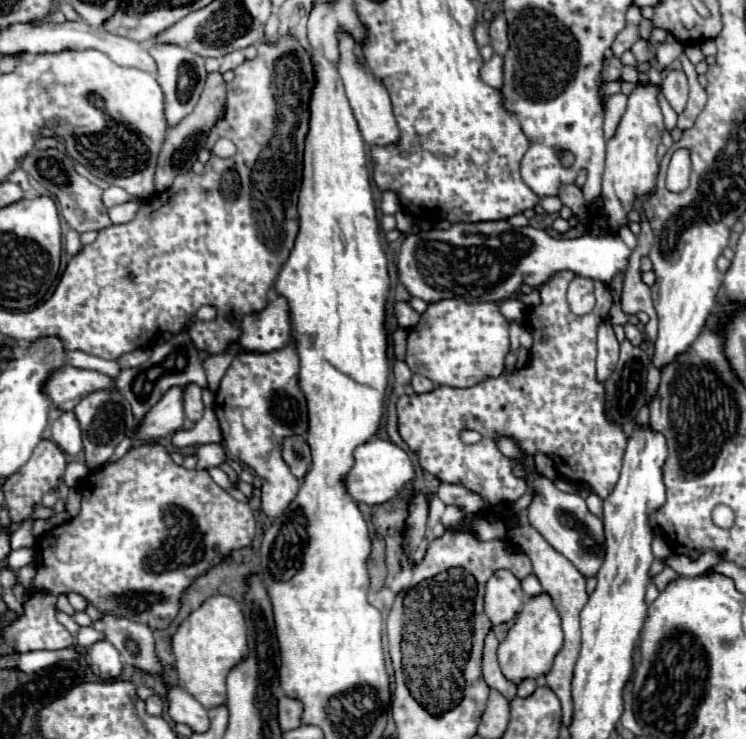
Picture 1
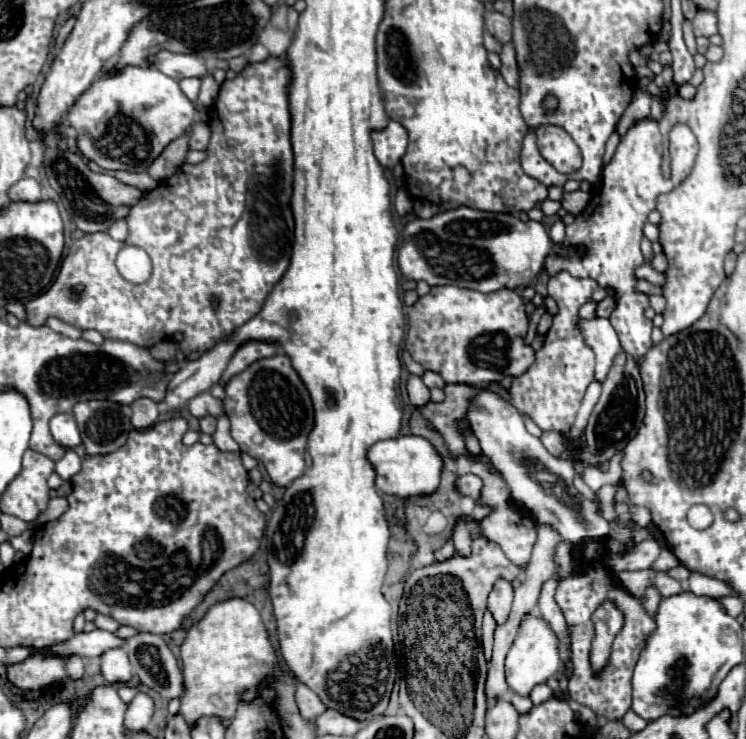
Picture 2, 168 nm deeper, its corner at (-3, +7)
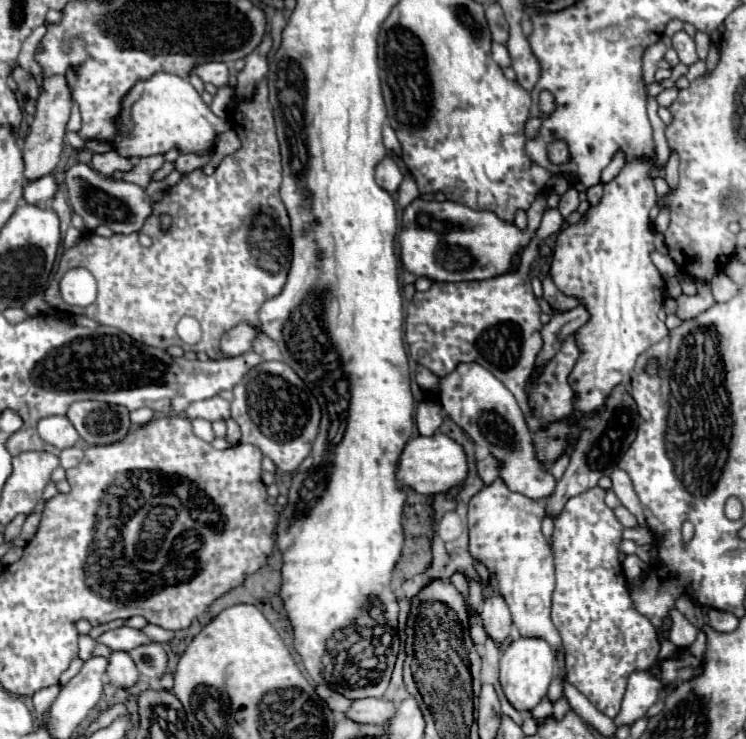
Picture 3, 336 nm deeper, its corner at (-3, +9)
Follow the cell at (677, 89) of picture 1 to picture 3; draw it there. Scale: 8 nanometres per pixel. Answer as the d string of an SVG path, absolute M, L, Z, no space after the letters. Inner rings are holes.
M679 31L679 33L675 33L673 35L673 49L677 51L677 55L679 55L679 61L683 63L683 65L693 65L695 61L697 61L697 53L695 53L695 43L693 43L693 39L685 33L685 31Z

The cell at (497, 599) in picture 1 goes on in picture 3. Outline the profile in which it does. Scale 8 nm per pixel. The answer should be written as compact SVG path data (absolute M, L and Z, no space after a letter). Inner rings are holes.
M493 593L491 597L485 599L485 603L481 607L481 619L483 619L485 631L497 643L503 643L507 639L509 629L511 629L511 611L501 595Z

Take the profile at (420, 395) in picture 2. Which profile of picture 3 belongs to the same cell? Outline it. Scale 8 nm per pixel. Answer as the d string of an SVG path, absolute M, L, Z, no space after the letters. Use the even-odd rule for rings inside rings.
M423 399L417 407L417 429L421 435L433 435L443 423L443 409L435 399Z

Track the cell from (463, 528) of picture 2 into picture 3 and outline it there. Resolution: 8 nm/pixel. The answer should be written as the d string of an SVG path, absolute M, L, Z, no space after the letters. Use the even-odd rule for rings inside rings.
M467 579L467 583L468 583L468 589L469 589L470 604L471 604L471 607L474 610L476 610L477 606L483 603L481 587L477 582L471 579Z

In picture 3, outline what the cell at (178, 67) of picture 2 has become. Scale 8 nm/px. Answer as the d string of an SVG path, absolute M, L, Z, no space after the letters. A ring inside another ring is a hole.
M217 61L195 65L191 69L191 73L197 75L197 77L201 77L201 81L205 81L205 83L213 83L215 87L227 85L227 77L229 77L227 65L225 63L217 63Z

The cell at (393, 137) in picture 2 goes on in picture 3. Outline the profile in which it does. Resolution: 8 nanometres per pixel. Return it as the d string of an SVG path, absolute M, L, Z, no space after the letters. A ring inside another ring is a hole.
M385 155L383 161L377 163L377 167L375 167L375 179L389 193L395 193L399 189L399 183L401 183L403 175L401 175L401 171L399 171L399 167L393 161L391 155Z

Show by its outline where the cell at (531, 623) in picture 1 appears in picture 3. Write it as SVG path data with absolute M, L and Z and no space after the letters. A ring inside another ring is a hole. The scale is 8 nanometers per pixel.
M519 637L501 655L501 685L505 697L517 711L533 709L547 695L553 673L555 673L555 653L549 647L549 643L541 637Z

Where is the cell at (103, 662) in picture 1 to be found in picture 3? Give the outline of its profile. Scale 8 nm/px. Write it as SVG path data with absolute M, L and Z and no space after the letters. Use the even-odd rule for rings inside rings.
M113 651L109 655L107 677L109 677L109 683L115 687L135 685L135 681L139 679L139 671L135 669L135 663L131 661L127 651Z

